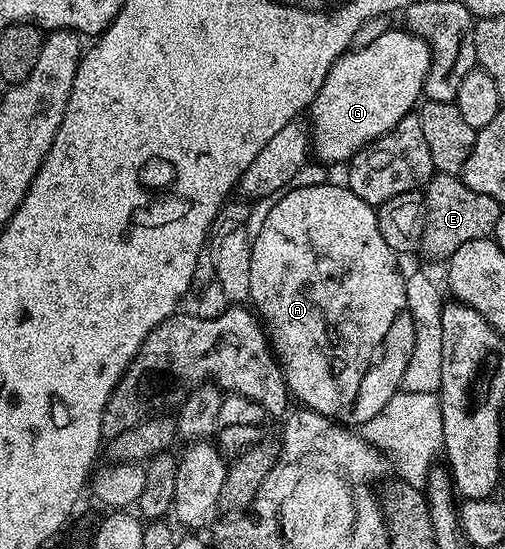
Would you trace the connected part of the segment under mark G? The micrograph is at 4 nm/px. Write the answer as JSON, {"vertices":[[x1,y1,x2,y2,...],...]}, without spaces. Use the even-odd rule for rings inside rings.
{"vertices":[[392,27,369,47,352,48,337,58,309,110,314,156,350,162,366,145,397,127,420,104,430,67,427,38,403,27]]}

